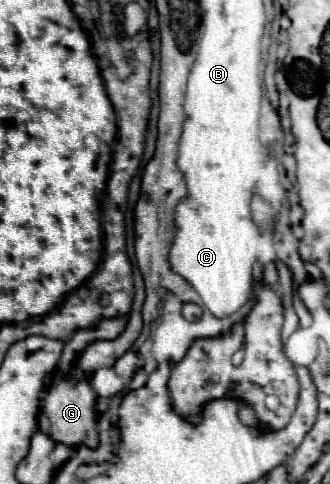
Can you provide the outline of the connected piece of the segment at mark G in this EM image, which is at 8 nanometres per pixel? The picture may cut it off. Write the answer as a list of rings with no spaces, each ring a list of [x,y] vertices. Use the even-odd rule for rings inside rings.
[[[63,378],[59,382],[55,382],[53,386],[49,386],[45,400],[43,400],[43,410],[49,416],[51,422],[51,432],[49,436],[55,442],[67,444],[67,446],[79,446],[79,444],[87,444],[91,448],[97,446],[97,418],[95,418],[95,398],[97,394],[91,390],[89,382],[77,380],[77,384],[71,384],[69,378]]]

